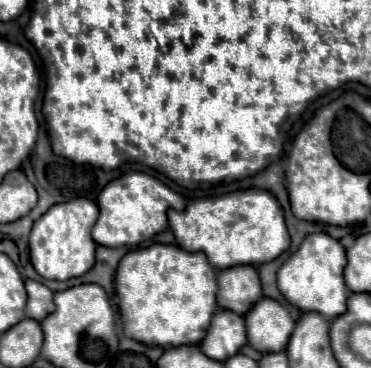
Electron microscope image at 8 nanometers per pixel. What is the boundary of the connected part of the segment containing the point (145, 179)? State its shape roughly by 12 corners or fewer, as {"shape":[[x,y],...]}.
{"shape":[[145,172],[97,198],[93,240],[139,246],[167,228],[185,198]]}

